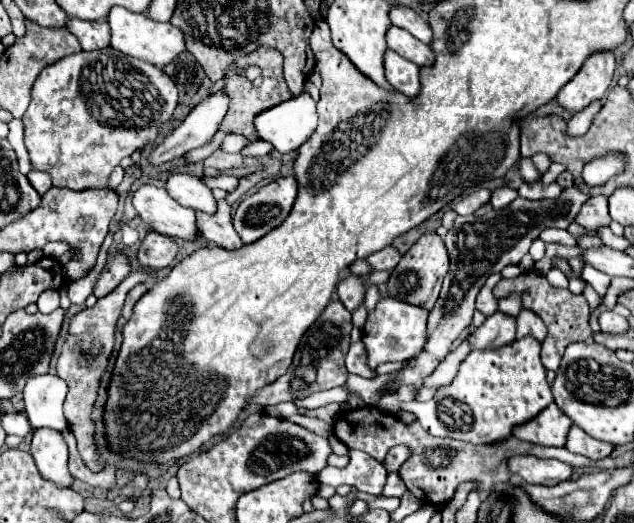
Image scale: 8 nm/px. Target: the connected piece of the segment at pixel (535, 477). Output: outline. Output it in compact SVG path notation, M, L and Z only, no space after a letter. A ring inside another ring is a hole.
M515 455L507 461L507 465L513 475L533 485L555 485L567 481L573 473L573 467L567 463L555 459L539 459L533 455Z

